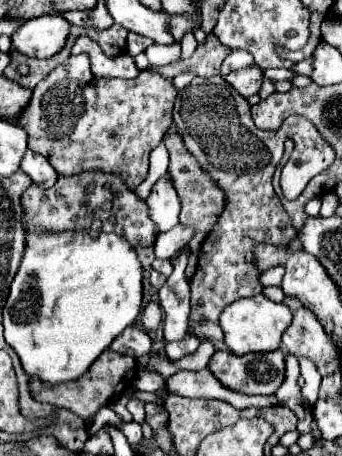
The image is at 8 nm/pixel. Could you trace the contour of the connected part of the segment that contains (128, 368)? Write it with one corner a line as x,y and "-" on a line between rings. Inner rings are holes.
106,350
82,378
78,378
74,382
64,382
64,384
58,384
58,386
46,386
46,384
42,384
38,380
30,380
30,388
34,392
34,400
66,408
66,410
78,414
80,418
88,420
102,406
106,406
110,402
110,398
114,396
116,386
120,382
122,384
132,384
134,380
136,380
136,360
132,356
116,356
116,352

